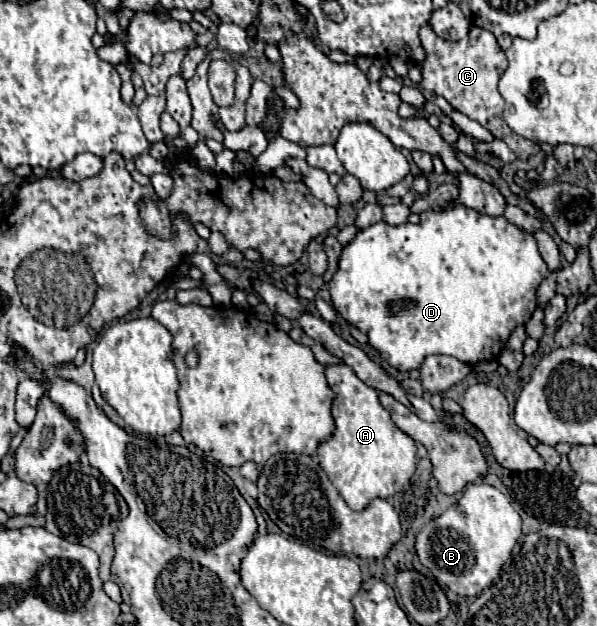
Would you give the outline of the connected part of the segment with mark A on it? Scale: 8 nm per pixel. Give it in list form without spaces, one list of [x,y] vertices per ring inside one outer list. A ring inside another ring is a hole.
[[[344,363],[330,365],[326,367],[326,379],[336,393],[332,405],[336,431],[318,447],[320,467],[336,485],[344,501],[354,511],[362,511],[372,499],[388,499],[412,479],[416,471],[416,443],[394,425],[390,413],[380,405],[378,393],[364,385],[352,367]]]

